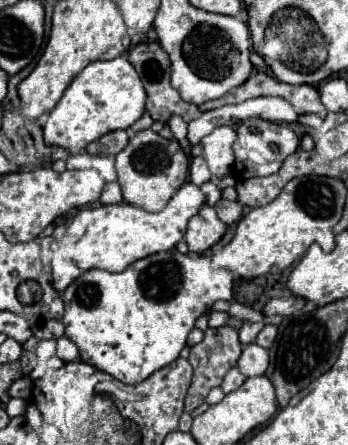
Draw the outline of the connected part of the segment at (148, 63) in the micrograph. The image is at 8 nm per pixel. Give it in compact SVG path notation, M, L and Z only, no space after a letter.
M142 42L134 48L128 50L128 62L136 68L136 72L140 74L146 94L148 94L148 102L146 102L146 112L152 116L152 120L160 120L166 122L170 114L180 114L186 122L194 120L200 116L200 110L196 104L188 104L180 98L180 94L170 86L170 60L168 54L162 50L162 46L158 42Z

